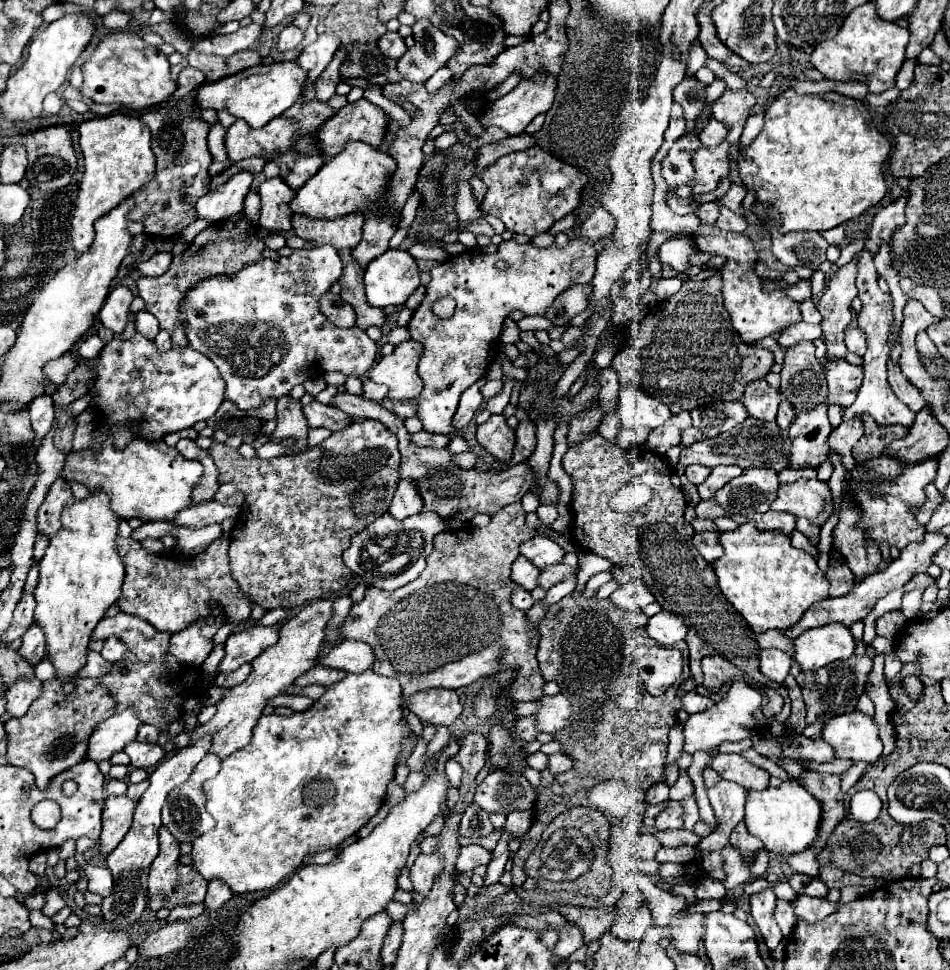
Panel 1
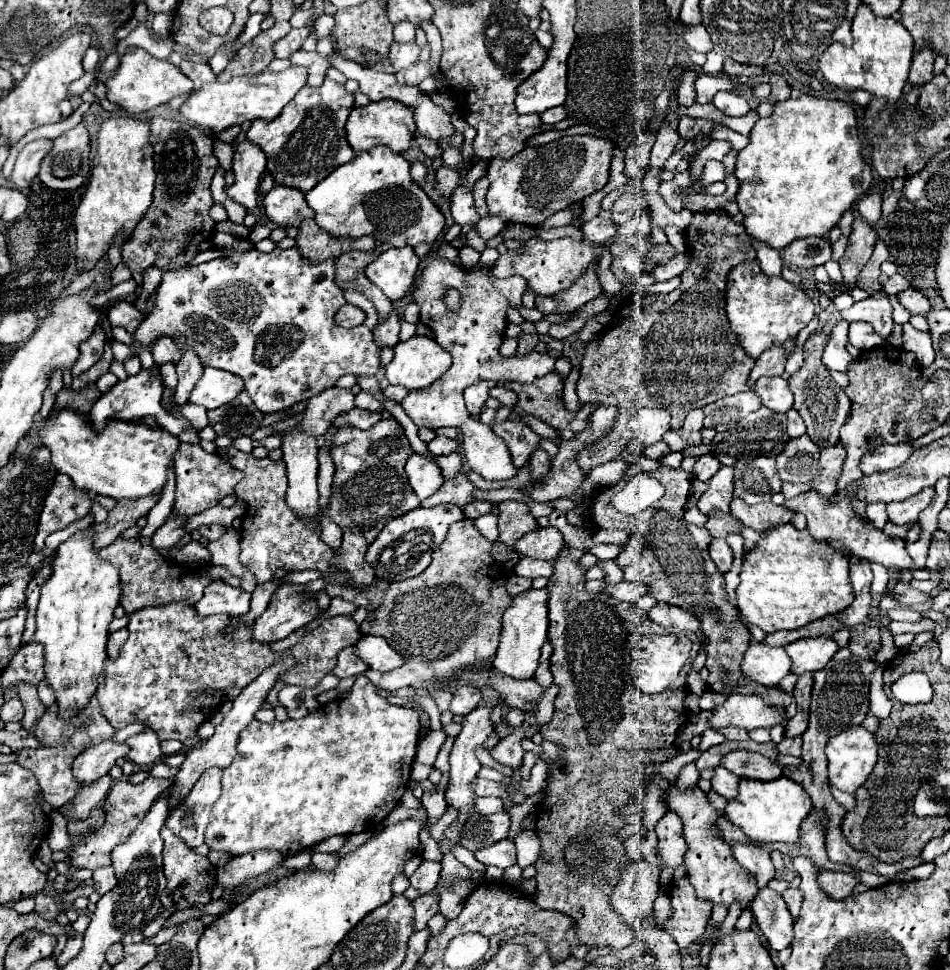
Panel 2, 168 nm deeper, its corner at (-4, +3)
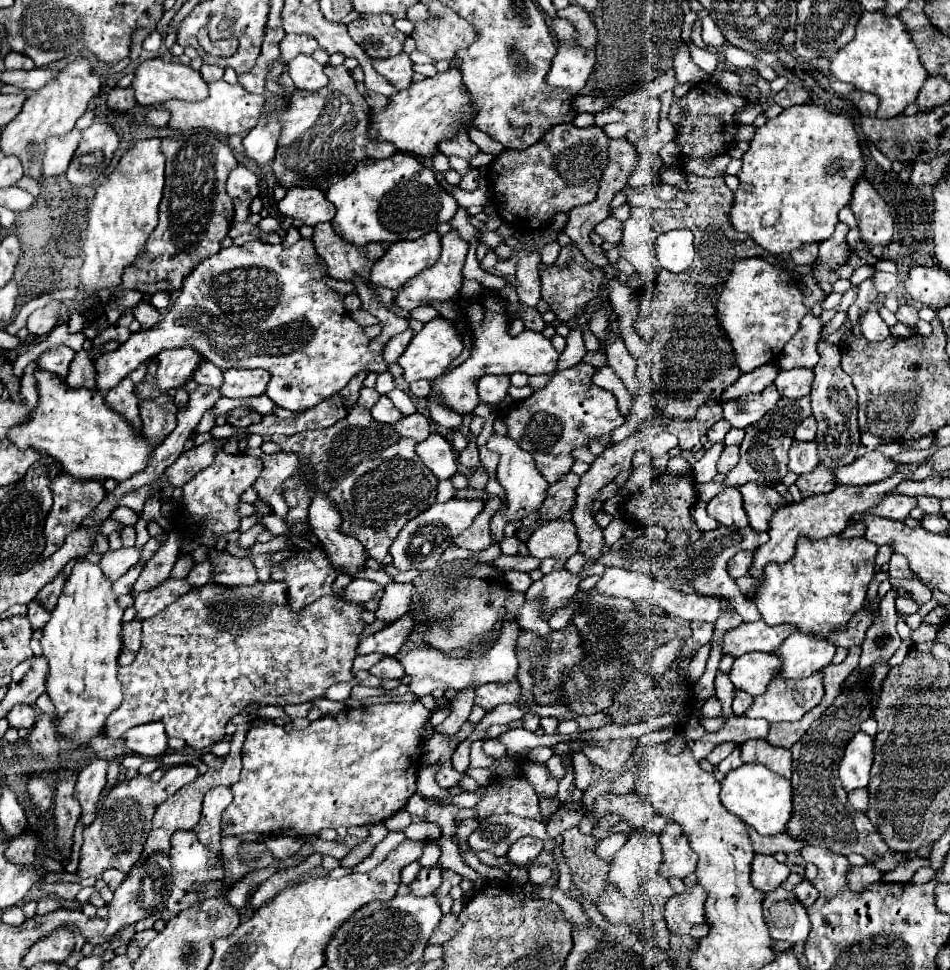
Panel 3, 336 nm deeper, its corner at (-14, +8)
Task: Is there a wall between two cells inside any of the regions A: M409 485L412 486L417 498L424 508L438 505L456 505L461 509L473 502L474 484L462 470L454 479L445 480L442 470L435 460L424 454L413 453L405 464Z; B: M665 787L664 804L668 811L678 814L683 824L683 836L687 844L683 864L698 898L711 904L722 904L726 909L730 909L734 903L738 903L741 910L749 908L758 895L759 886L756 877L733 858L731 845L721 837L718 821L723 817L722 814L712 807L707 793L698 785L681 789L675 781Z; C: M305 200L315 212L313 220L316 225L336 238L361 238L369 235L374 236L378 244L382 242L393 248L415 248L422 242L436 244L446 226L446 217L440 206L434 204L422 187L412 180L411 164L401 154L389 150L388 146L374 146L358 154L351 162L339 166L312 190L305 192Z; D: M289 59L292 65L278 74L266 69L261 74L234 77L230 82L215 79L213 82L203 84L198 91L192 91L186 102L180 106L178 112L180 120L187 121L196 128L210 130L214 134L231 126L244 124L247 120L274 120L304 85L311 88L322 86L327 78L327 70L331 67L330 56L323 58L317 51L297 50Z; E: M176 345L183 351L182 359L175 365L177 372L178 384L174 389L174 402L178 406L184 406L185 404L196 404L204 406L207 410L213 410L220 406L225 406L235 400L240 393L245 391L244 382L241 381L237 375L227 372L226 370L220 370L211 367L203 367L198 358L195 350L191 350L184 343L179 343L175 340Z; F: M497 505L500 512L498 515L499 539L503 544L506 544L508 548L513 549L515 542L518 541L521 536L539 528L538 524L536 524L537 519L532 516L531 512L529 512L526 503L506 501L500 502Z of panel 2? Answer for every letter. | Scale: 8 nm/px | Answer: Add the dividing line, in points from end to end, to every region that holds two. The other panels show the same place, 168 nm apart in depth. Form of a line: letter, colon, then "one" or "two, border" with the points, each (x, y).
A: two, border (445, 480), (432, 495), (421, 501)
B: one
C: one
D: two, border (292, 65), (301, 66), (306, 71), (306, 84)
E: two, border (204, 367), (188, 395), (189, 403)
F: one

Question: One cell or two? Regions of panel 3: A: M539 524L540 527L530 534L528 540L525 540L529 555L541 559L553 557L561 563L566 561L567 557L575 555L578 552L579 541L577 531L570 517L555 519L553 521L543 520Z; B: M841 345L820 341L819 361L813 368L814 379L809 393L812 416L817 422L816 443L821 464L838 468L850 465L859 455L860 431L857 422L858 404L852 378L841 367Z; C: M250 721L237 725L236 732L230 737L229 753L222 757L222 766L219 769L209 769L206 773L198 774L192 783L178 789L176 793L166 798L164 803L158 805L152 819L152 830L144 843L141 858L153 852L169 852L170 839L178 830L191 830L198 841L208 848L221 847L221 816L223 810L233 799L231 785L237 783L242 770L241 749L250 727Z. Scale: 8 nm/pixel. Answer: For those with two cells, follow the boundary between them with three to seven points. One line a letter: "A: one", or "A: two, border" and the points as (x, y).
A: one
B: one
C: two, border (230, 786), (227, 784), (217, 784), (205, 793), (202, 797), (199, 819), (190, 829)

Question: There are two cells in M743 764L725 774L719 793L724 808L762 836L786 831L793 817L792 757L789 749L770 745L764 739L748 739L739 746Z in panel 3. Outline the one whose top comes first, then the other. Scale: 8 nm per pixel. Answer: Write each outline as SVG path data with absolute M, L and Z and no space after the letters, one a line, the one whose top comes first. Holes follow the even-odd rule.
M748 739L739 749L743 764L760 764L770 772L791 779L793 770L789 749L772 746L764 739Z
M742 764L740 768L725 774L719 793L724 808L742 819L747 826L762 836L772 836L786 831L793 817L792 780L779 776L760 764Z

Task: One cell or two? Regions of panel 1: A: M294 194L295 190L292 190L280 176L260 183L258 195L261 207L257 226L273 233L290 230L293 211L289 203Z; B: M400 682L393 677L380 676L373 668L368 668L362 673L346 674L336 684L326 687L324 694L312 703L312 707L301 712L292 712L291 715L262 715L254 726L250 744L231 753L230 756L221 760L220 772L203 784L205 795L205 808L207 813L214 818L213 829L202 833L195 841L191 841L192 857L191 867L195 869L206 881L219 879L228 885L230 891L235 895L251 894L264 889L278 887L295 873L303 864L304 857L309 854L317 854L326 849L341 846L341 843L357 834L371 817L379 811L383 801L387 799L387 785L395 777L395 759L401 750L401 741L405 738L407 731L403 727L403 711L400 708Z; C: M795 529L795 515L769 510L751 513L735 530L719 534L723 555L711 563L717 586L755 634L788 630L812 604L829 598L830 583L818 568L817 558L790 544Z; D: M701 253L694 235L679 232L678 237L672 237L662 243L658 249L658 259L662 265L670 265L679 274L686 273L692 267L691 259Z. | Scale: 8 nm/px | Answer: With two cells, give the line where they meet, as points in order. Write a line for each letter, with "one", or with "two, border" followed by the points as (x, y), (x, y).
A: one
B: one
C: two, border (747, 520), (750, 520), (757, 528), (779, 530), (789, 537)
D: one

